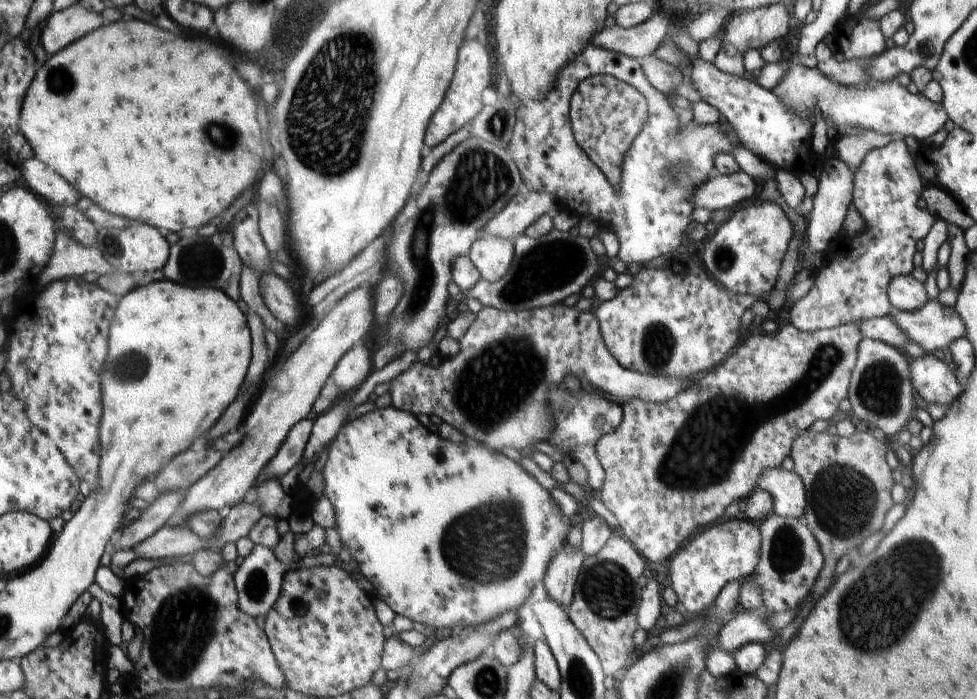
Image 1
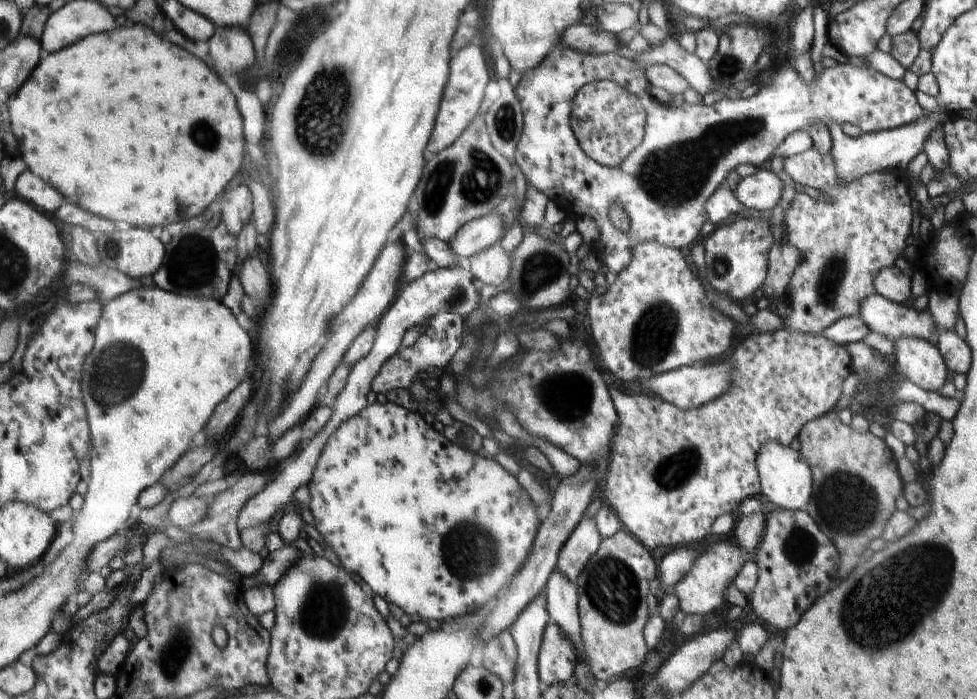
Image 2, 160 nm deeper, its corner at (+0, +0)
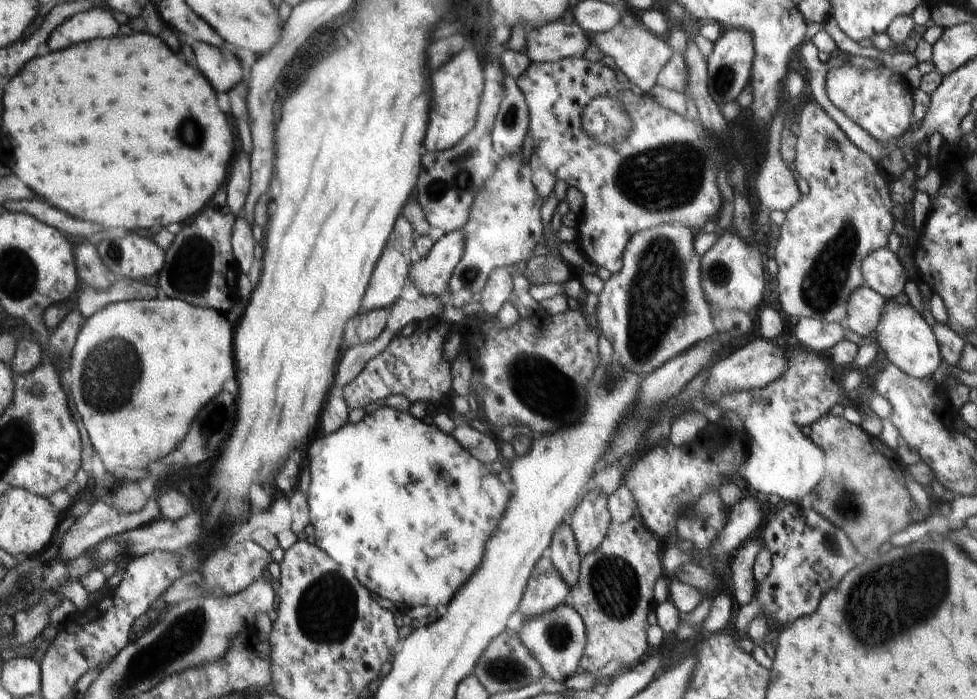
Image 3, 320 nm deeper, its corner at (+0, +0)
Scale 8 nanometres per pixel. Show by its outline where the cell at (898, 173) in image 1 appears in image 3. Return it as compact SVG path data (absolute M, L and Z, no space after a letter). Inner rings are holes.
M805 98L798 120L794 167L806 179L810 191L800 196L798 204L787 210L779 239L773 250L779 270L776 275L778 300L784 312L798 318L811 318L823 323L844 323L847 300L863 284L861 262L866 255L887 246L889 232L893 230L894 217L890 209L894 204L888 190L890 182L880 174L876 163L844 134L817 102Z

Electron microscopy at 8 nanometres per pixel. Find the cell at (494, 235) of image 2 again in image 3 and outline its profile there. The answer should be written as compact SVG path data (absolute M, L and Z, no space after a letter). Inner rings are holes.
M463 228L438 234L430 252L413 263L410 280L422 295L449 298L449 280L460 262L465 247Z

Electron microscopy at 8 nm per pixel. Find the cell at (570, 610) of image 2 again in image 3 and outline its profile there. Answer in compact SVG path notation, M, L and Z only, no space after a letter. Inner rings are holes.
M569 519L554 532L547 553L552 564L571 589L580 576L581 554L578 552L577 542Z

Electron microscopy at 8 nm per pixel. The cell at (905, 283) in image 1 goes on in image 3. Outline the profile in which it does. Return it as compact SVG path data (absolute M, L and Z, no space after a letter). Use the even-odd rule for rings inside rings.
M887 246L866 255L861 262L861 271L863 284L885 299L894 299L904 294L907 272Z

